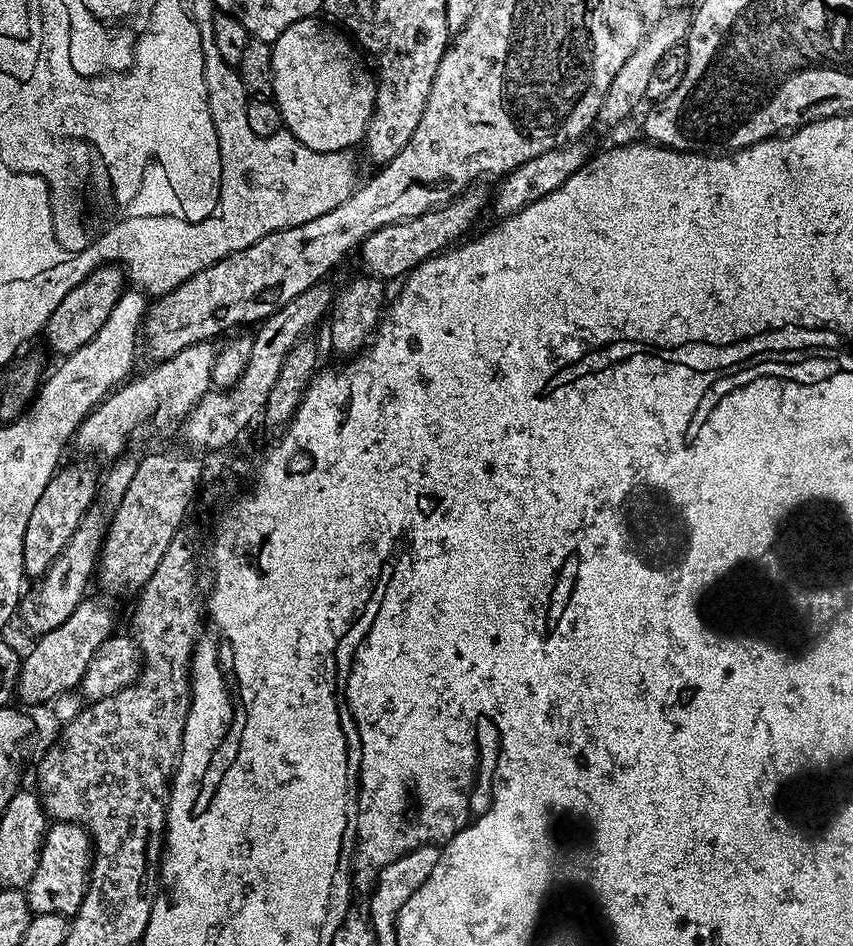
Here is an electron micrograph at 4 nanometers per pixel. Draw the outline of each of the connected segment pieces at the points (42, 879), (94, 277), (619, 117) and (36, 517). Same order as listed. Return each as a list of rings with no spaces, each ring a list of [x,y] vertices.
[[[56,822],[44,836],[38,870],[28,883],[28,901],[36,914],[75,916],[82,906],[82,898],[88,889],[88,877],[92,870],[92,837],[80,824]]]
[[[115,263],[101,265],[85,280],[78,282],[78,286],[74,286],[74,290],[70,290],[70,294],[66,294],[62,302],[58,302],[54,314],[50,314],[50,318],[44,323],[43,339],[48,339],[48,344],[57,352],[57,357],[63,358],[74,354],[74,350],[90,344],[94,334],[98,334],[98,330],[104,328],[106,318],[110,318],[110,310],[114,310],[118,298],[125,290],[124,268]]]
[[[672,10],[665,14],[650,29],[644,41],[638,46],[638,50],[634,50],[634,54],[630,54],[630,58],[622,62],[622,70],[614,74],[614,82],[610,82],[610,90],[606,90],[606,98],[596,115],[596,124],[599,127],[612,128],[615,124],[622,123],[640,103],[648,100],[646,90],[650,86],[650,77],[658,67],[658,62],[662,62],[662,57],[669,50],[674,50],[674,46],[683,44],[688,39],[690,16],[686,13],[687,11],[684,10]]]
[[[82,458],[58,468],[46,488],[38,498],[33,513],[26,524],[26,537],[23,539],[23,568],[25,575],[32,580],[44,576],[46,570],[53,564],[54,558],[62,552],[66,542],[78,528],[93,501],[96,499],[96,489],[99,487],[100,474],[96,472],[93,461]]]

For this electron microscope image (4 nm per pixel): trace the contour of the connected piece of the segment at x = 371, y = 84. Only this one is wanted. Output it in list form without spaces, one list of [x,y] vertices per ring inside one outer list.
[[[309,18],[294,22],[286,26],[286,30],[282,30],[280,37],[272,44],[274,86],[271,95],[284,119],[284,128],[298,142],[316,151],[352,150],[368,133],[368,124],[376,110],[378,80],[373,69],[371,72],[364,65],[365,57],[358,51],[357,45],[339,27],[328,24],[323,24],[320,18]]]

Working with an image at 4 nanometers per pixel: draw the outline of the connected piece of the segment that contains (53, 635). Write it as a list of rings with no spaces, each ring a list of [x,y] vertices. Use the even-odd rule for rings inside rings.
[[[85,598],[79,606],[54,630],[43,633],[36,645],[34,643],[27,649],[26,655],[20,662],[20,686],[18,700],[24,704],[44,704],[55,702],[61,696],[79,689],[80,680],[86,674],[86,666],[90,666],[90,660],[106,642],[108,636],[113,635],[116,620],[112,612],[100,600]]]

